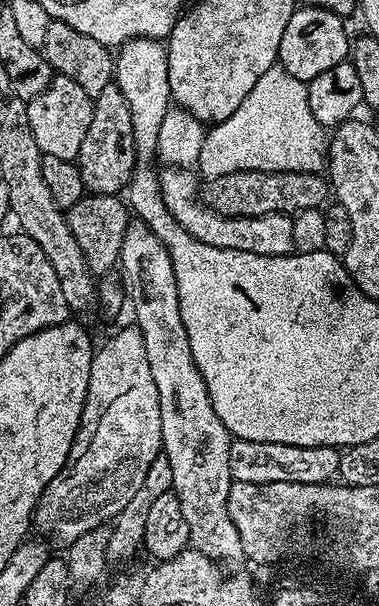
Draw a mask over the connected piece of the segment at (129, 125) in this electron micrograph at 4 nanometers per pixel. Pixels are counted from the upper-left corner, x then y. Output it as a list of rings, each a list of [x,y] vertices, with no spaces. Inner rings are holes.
[[[112,82],[101,90],[101,94],[94,96],[93,122],[89,122],[89,130],[81,141],[79,151],[79,173],[84,189],[96,196],[114,196],[122,193],[131,182],[131,174],[135,171],[135,143],[133,142],[133,114],[129,114],[129,102],[125,100],[125,94],[119,89],[119,85]]]

